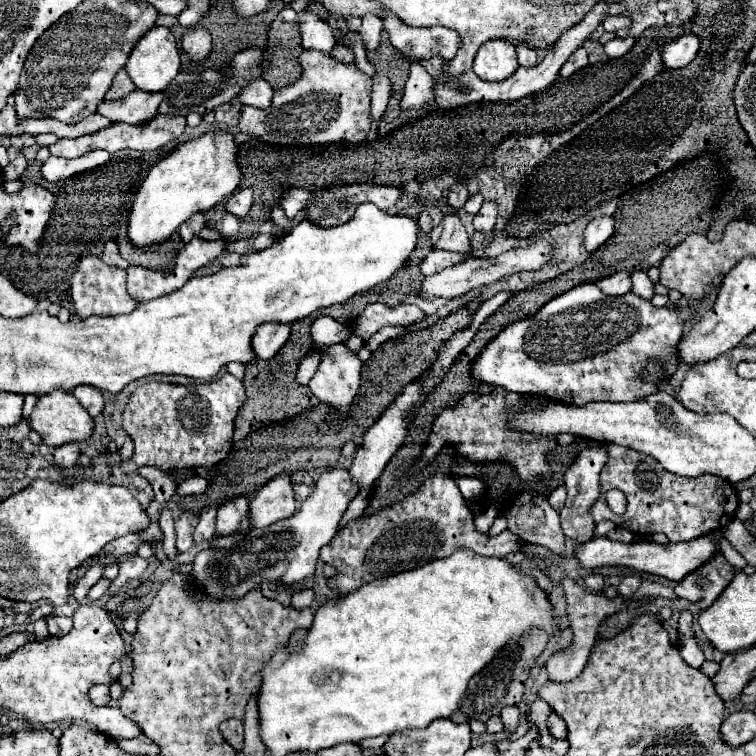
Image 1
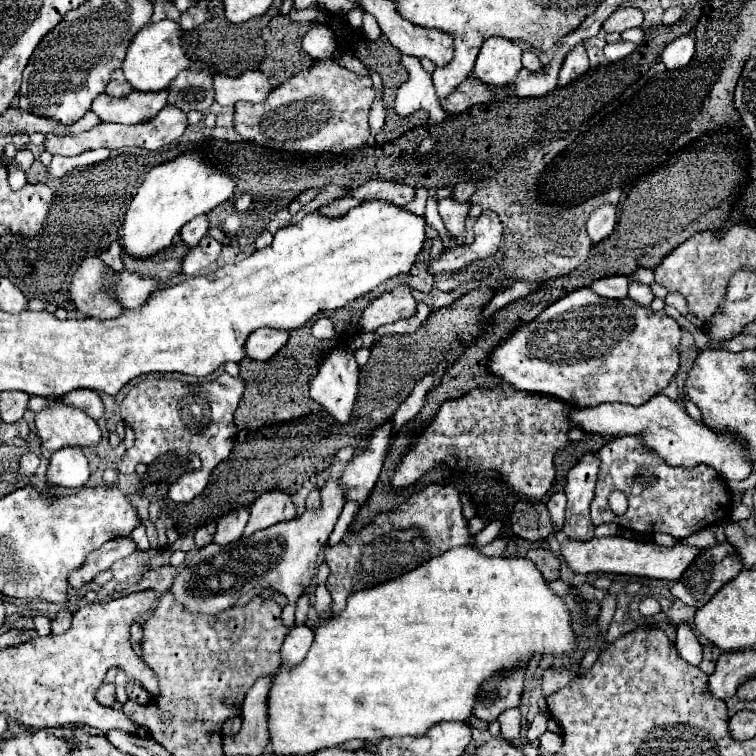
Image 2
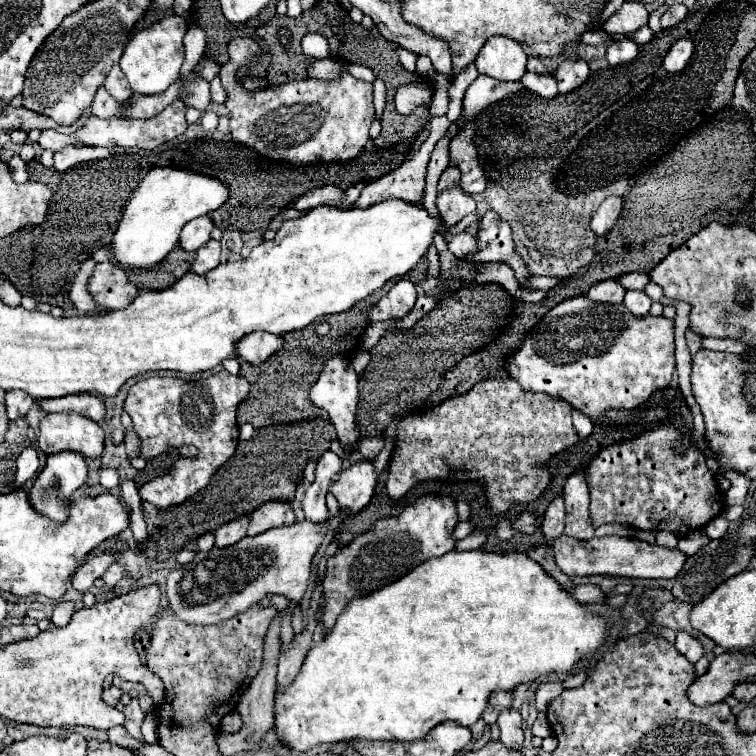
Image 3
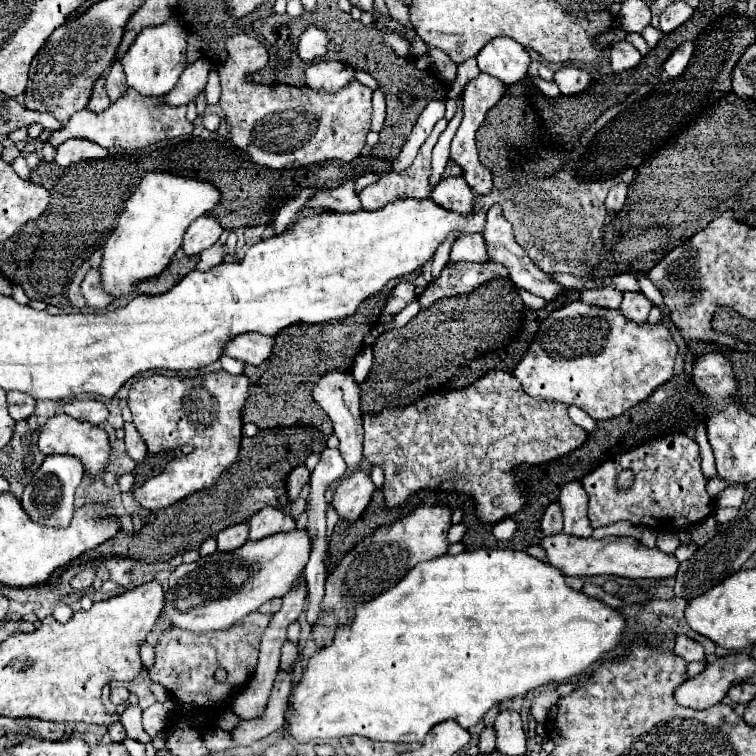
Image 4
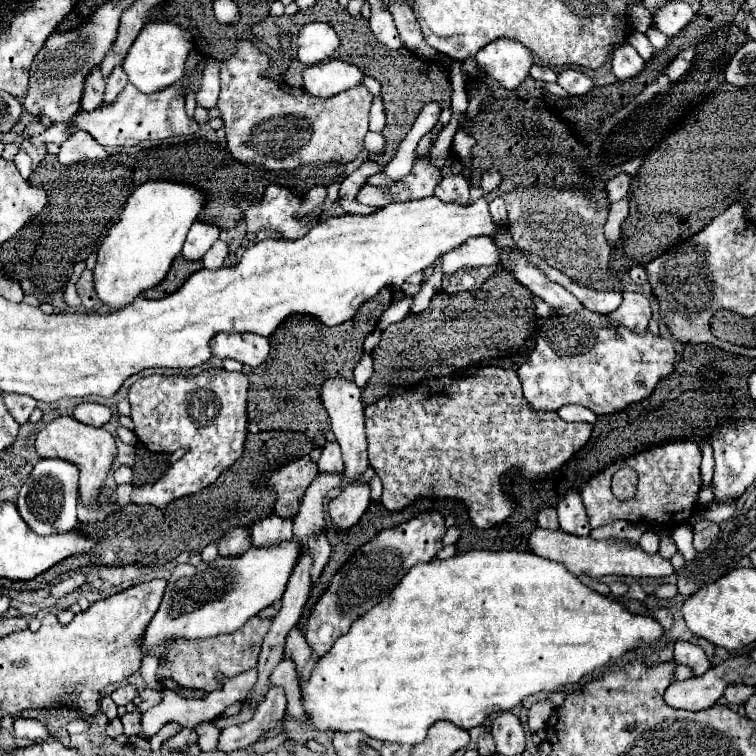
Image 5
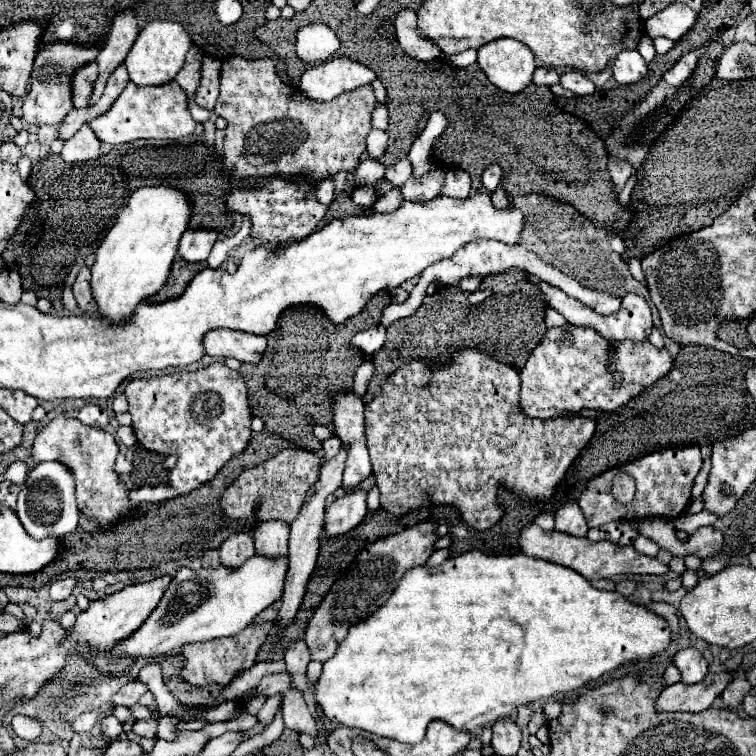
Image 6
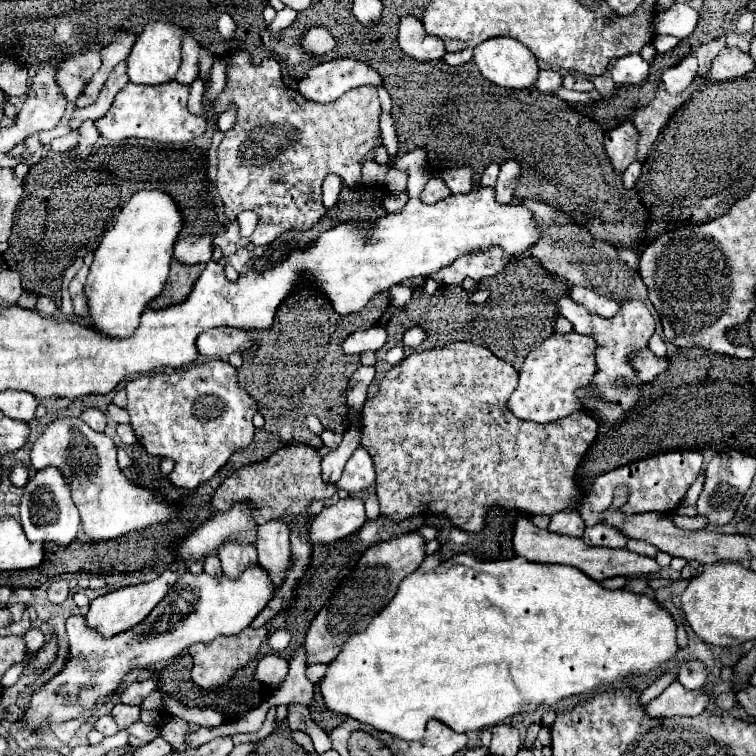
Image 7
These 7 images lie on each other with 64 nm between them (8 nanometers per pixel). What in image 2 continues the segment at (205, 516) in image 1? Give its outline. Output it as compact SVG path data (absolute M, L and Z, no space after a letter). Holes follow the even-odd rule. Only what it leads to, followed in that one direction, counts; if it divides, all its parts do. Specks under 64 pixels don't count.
M208 522L206 528L204 528L204 526L198 528L198 532L194 534L196 546L198 546L198 548L204 548L206 544L210 544L210 542L212 542L212 532L214 532L214 524L210 524L210 522Z

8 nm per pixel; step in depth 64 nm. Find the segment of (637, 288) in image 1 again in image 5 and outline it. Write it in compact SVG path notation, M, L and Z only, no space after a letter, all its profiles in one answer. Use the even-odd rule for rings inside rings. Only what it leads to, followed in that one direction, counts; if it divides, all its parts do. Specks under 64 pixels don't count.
M624 292L624 302L616 312L608 314L610 328L628 328L630 332L646 332L650 322L650 302L644 294Z

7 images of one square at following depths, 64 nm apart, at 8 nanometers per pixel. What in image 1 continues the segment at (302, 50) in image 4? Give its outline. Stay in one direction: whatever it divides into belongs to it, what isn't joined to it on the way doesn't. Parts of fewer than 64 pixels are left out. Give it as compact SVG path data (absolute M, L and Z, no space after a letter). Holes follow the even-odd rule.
M302 14L298 22L300 22L304 50L316 50L322 54L332 54L336 38L334 38L332 28L328 28L328 22L320 20L314 14Z

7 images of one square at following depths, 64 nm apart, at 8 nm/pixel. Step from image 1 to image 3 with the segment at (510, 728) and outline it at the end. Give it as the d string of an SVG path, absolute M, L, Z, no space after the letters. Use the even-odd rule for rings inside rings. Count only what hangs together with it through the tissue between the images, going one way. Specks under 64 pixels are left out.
M514 708L504 710L498 716L498 728L500 728L500 742L506 748L512 748L512 750L522 748L524 732L522 732L522 718L520 718L518 710L514 710Z

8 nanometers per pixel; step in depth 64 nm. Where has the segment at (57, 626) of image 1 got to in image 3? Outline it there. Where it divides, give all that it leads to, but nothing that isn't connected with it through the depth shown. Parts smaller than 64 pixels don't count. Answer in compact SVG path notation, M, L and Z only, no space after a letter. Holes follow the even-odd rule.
M60 602L60 604L56 604L56 608L52 612L52 622L56 626L66 626L70 622L70 610L74 610L72 602Z

